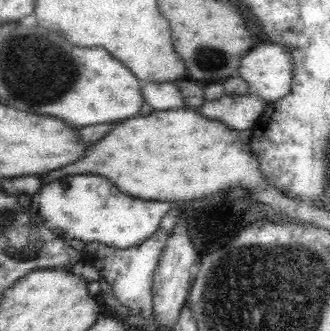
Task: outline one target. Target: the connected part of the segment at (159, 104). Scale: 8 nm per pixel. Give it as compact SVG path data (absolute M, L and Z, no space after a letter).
M174 81L142 82L141 92L145 104L155 110L183 109L186 107L183 96Z

